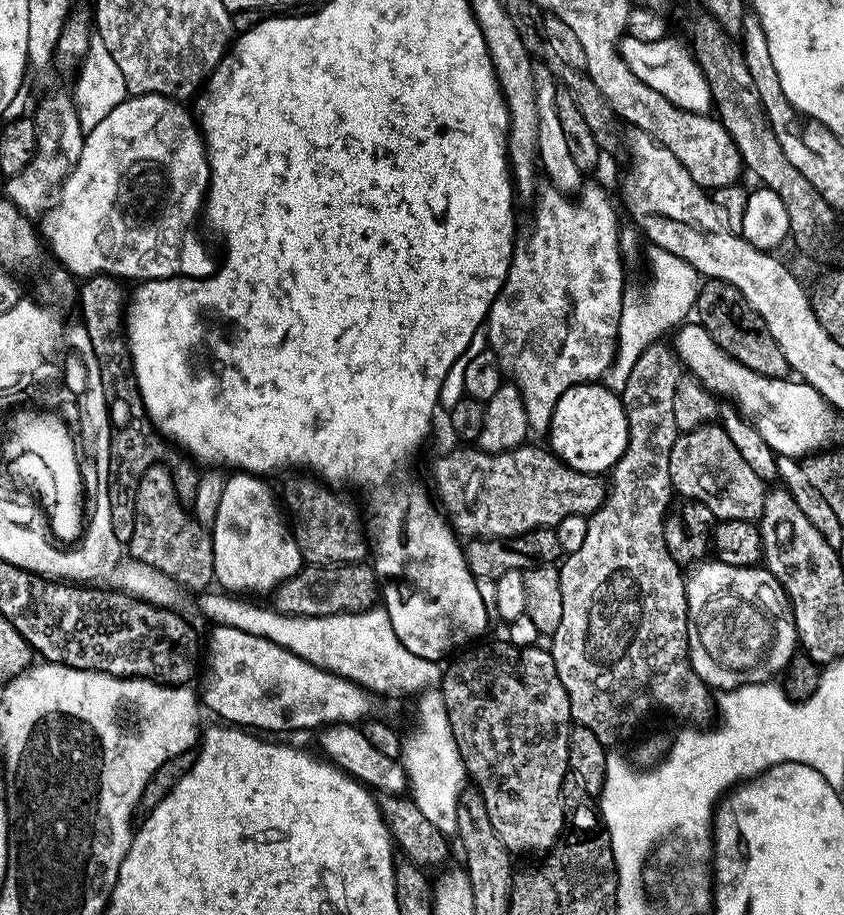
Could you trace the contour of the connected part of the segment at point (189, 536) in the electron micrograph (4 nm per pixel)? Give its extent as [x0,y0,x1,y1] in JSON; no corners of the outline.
[126,464,215,594]

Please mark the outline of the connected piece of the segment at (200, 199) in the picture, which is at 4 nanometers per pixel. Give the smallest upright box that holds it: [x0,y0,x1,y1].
[48,94,208,282]

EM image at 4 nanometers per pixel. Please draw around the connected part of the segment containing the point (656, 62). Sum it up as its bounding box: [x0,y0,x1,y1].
[620,34,713,115]

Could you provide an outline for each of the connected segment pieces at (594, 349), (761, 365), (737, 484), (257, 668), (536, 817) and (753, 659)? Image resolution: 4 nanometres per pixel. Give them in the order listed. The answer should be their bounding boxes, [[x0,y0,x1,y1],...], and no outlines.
[[486,183,626,433],[694,280,789,379],[670,422,766,522],[198,624,374,734],[438,644,574,854],[684,558,797,689]]

